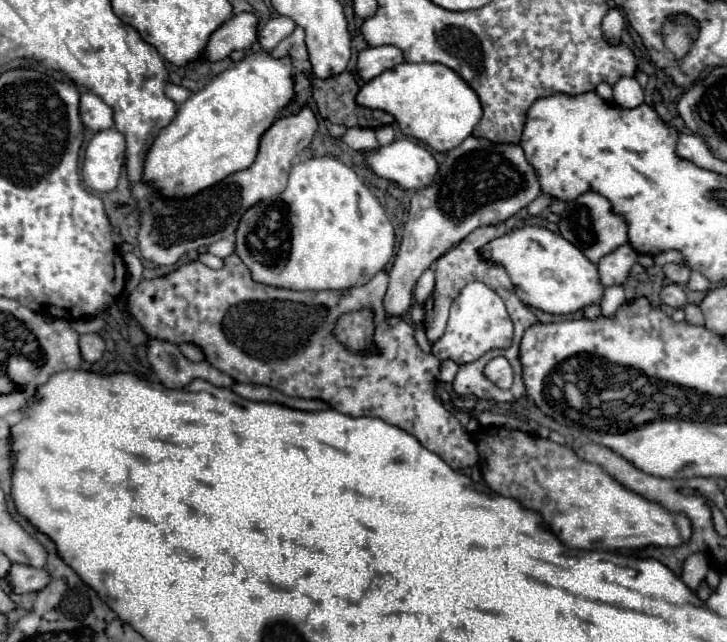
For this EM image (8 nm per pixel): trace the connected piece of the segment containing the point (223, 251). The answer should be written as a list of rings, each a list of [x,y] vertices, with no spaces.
[[[219,240],[219,242],[213,242],[211,246],[207,246],[207,252],[213,254],[213,256],[219,256],[219,258],[225,258],[233,252],[233,242],[231,240]]]

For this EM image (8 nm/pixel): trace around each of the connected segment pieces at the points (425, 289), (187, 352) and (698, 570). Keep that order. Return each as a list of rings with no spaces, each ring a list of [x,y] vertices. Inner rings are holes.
[[[425,270],[423,276],[419,278],[417,286],[415,286],[415,300],[419,304],[423,304],[427,300],[427,296],[431,294],[433,286],[435,286],[435,274],[433,274],[433,270]]]
[[[183,343],[179,345],[182,354],[193,362],[203,361],[205,359],[202,350],[191,343]]]
[[[691,554],[691,556],[685,560],[681,580],[695,592],[695,590],[699,588],[699,584],[705,580],[707,572],[709,572],[709,564],[707,564],[705,554]]]

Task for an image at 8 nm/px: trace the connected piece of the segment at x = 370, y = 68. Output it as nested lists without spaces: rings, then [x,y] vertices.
[[[395,46],[365,48],[357,56],[357,76],[361,80],[373,80],[381,72],[395,68],[401,62],[403,62],[403,54]]]

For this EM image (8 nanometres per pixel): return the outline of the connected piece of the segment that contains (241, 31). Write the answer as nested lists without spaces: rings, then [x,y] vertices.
[[[241,12],[231,16],[215,34],[211,34],[211,42],[207,42],[207,50],[203,50],[203,58],[199,62],[217,62],[227,58],[233,50],[247,50],[257,40],[257,18],[249,12]]]

